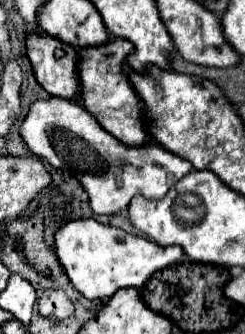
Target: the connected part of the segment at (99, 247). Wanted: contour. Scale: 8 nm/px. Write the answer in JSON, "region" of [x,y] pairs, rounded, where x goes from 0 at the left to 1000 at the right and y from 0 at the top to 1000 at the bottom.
{"region":[[[318,656],[253,674],[220,698],[220,757],[294,853],[351,895],[441,895],[506,859],[571,865],[637,811],[727,787],[751,763],[718,734],[653,740],[588,710],[531,704],[457,674],[416,674],[392,656]]]}

